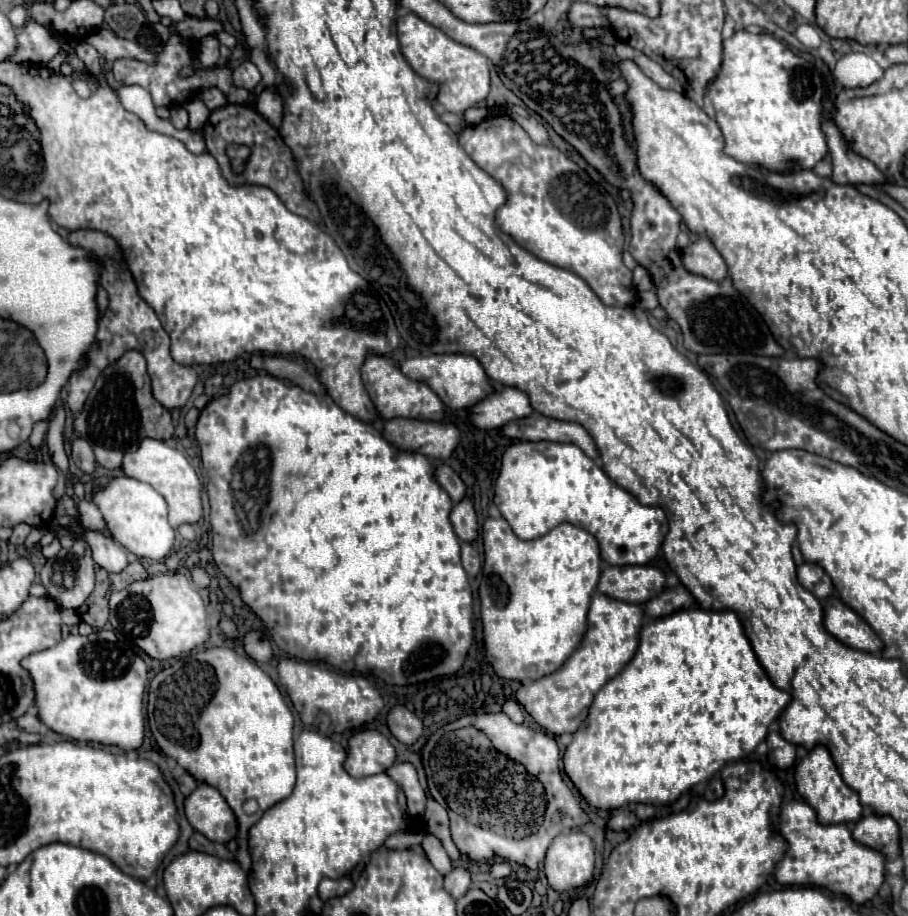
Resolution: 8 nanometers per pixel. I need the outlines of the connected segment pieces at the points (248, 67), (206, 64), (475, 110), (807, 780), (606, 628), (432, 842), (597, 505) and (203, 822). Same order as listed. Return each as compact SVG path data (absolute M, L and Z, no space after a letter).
M244 61L242 65L238 65L238 67L232 71L232 81L234 81L236 87L242 87L242 89L252 91L252 89L260 83L260 71L256 69L254 63Z
M208 35L198 43L198 55L196 55L196 63L200 69L210 69L218 63L218 41Z
M472 107L472 109L468 109L468 111L464 113L464 119L466 119L468 125L478 125L478 123L482 123L482 121L486 119L486 109L482 109L482 107Z
M814 747L798 765L796 765L796 789L806 799L806 803L816 811L820 823L854 823L862 817L862 805L858 795L842 781L830 753L826 747Z
M594 591L588 609L588 631L584 633L578 649L564 661L558 671L532 681L530 685L522 685L516 691L516 701L544 731L552 735L574 733L586 719L588 707L592 705L596 691L632 659L638 647L642 617L642 607L624 601L614 601Z
M428 835L428 837L424 839L422 847L424 847L426 857L430 859L430 863L432 863L432 865L442 873L442 875L446 875L446 873L452 869L452 861L450 861L450 857L446 855L442 843L440 843L436 837Z
M520 441L510 445L502 457L500 475L496 479L494 503L520 539L536 539L548 533L552 527L556 527L556 523L564 521L586 529L596 537L600 545L600 555L610 565L648 565L656 557L664 541L664 535L668 531L668 519L660 507L642 505L632 493L624 491L620 485L608 479L608 475L600 469L600 465L588 459L580 451L580 447L572 443Z
M200 783L186 799L184 811L190 825L210 841L228 843L238 833L238 823L224 797L210 785Z

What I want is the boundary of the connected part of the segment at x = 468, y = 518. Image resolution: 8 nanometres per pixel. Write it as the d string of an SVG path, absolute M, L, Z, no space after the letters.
M464 497L460 503L456 503L456 505L452 507L450 521L452 521L452 527L454 527L456 535L458 535L462 541L472 543L472 541L476 539L478 521L476 521L476 513L474 513L474 507L472 507L472 503L470 503L468 497Z

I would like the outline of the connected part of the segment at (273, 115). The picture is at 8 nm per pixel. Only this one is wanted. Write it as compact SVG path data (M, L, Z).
M264 89L259 94L256 110L268 123L280 127L280 97L272 89Z

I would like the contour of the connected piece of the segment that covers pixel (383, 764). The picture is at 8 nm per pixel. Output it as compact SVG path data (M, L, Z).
M360 731L348 741L348 755L344 769L352 777L366 777L384 773L396 759L394 747L378 731Z

